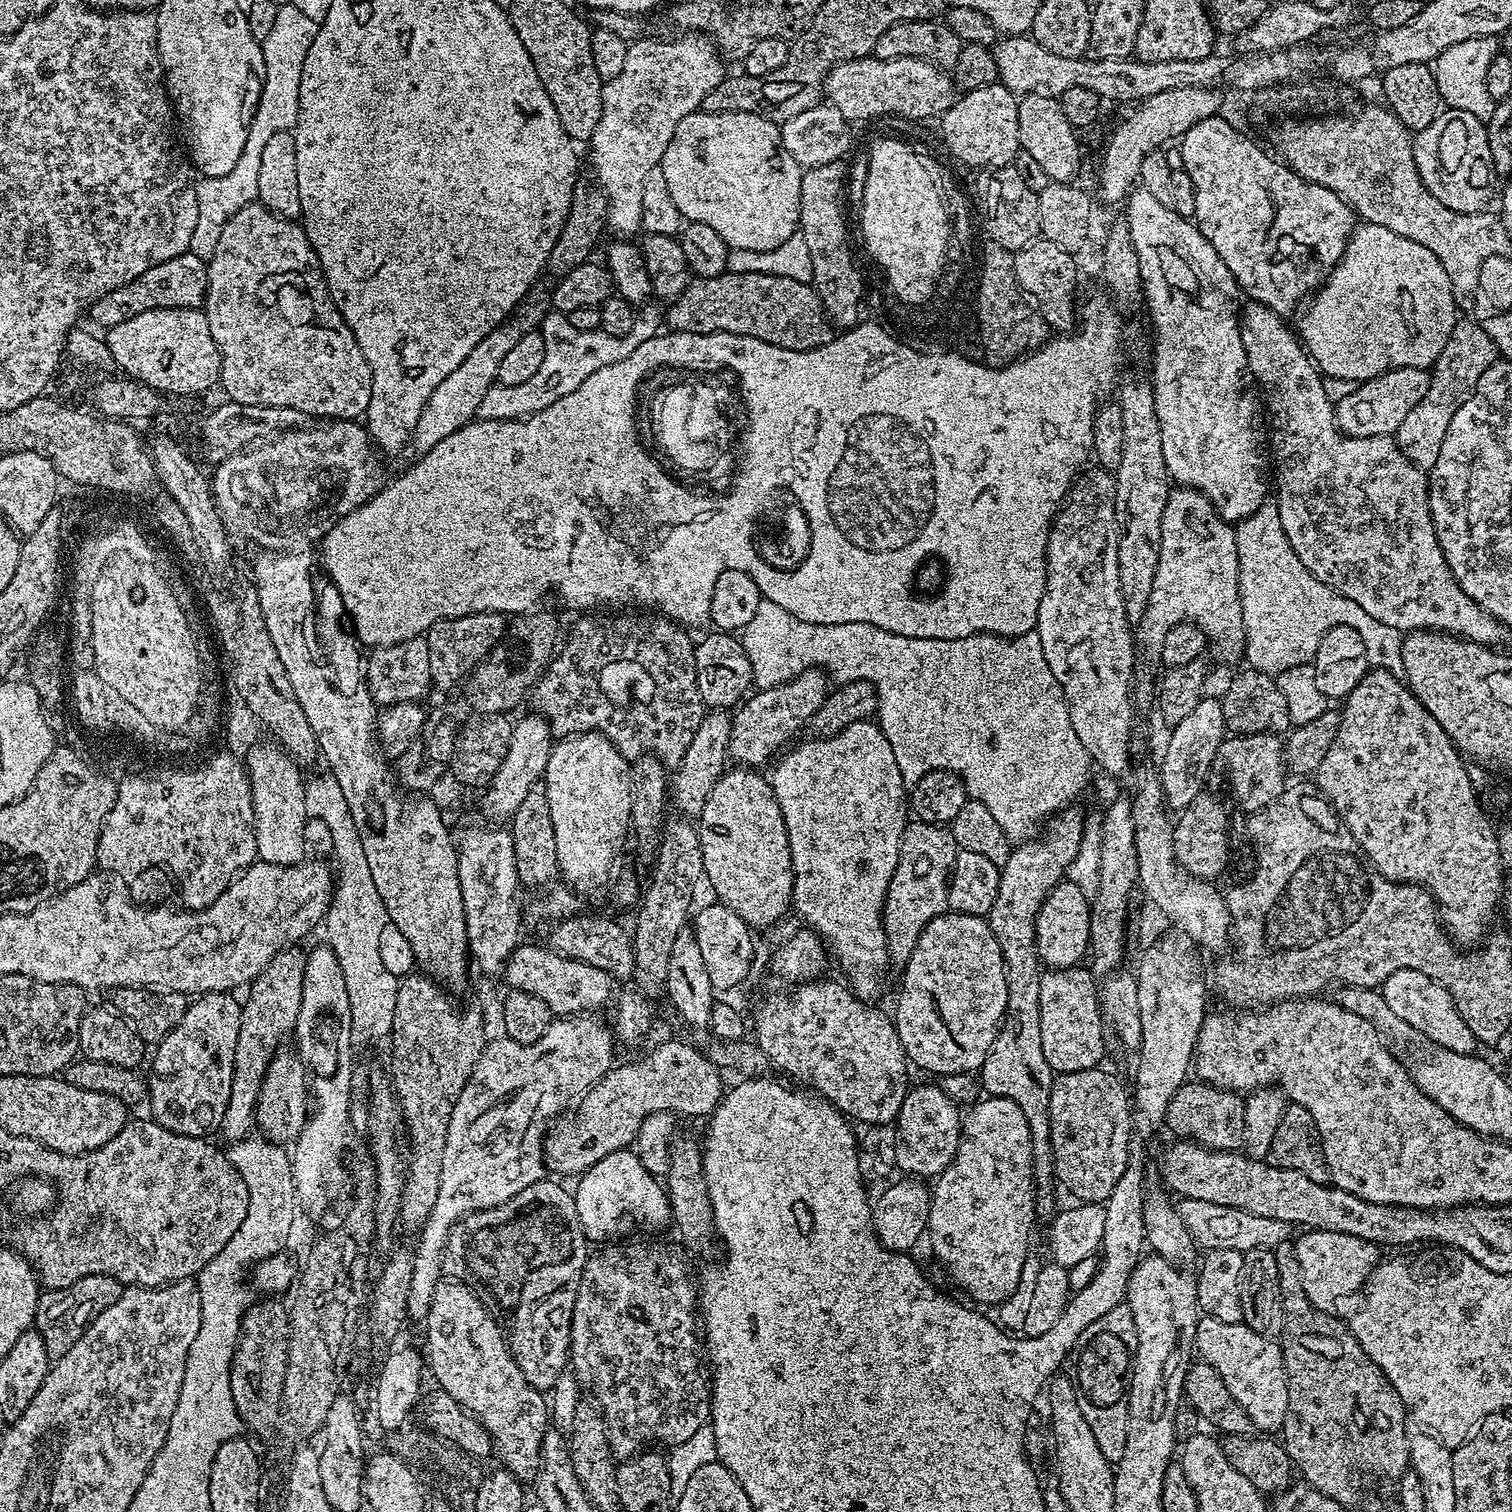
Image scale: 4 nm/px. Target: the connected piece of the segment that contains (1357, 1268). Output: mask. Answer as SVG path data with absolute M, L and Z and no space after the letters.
M1305 1228L1295 1233L1294 1247L1302 1286L1306 1286L1306 1294L1310 1294L1314 1306L1318 1306L1318 1310L1323 1312L1332 1312L1335 1304L1342 1303L1347 1296L1352 1296L1355 1292L1357 1295L1367 1284L1373 1268L1378 1263L1377 1245L1354 1234Z

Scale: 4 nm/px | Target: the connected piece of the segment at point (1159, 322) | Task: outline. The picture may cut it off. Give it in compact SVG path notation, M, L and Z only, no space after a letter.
M1142 186L1133 188L1127 200L1128 205L1124 208L1124 218L1128 226L1126 242L1131 245L1134 254L1138 254L1138 266L1142 266L1142 290L1146 302L1146 314L1148 315L1146 348L1150 353L1152 377L1154 378L1156 397L1158 398L1158 410L1162 414L1162 438L1166 438L1169 469L1179 483L1180 480L1184 483L1181 485L1192 490L1199 490L1207 499L1211 500L1226 517L1229 525L1247 526L1253 524L1270 507L1270 501L1268 501L1270 464L1269 461L1268 464L1264 461L1264 428L1260 425L1262 401L1258 390L1258 382L1254 382L1254 366L1250 366L1252 354L1246 350L1242 312L1236 309L1236 304L1238 305L1236 287L1234 282L1230 282L1230 274L1226 274L1226 270L1222 270L1222 262L1218 262L1218 258L1214 258L1214 254L1210 254L1210 246L1206 246L1206 242L1202 242L1200 233L1195 227L1177 222L1173 217L1168 216L1166 210L1162 206L1158 206L1158 202L1154 202L1154 198L1150 198L1150 194L1146 194L1146 190Z

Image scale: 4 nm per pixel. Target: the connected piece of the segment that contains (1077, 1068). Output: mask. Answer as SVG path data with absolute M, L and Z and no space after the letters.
M1053 971L1045 975L1042 986L1042 1050L1046 1050L1046 1062L1052 1075L1061 1081L1085 1076L1103 1065L1094 986L1087 971Z

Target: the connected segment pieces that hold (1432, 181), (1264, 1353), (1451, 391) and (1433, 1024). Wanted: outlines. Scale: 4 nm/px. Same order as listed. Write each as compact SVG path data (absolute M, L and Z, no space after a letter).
M1449 108L1441 111L1440 116L1426 130L1415 133L1412 142L1412 153L1423 185L1447 209L1454 210L1456 213L1477 215L1488 206L1490 196L1492 194L1493 197L1494 194L1492 186L1494 178L1496 178L1496 171L1490 158L1487 125L1482 120L1475 118L1474 114Z
M1203 1314L1197 1315L1190 1333L1190 1352L1195 1359L1214 1378L1218 1378L1218 1384L1230 1398L1231 1405L1236 1410L1236 1415L1241 1421L1246 1420L1255 1430L1257 1437L1275 1437L1280 1430L1282 1422L1282 1406L1284 1405L1284 1375L1282 1374L1282 1362L1280 1354L1269 1341L1259 1337L1247 1328L1241 1328L1236 1324L1223 1324L1214 1318Z
M1469 322L1469 324L1456 323L1454 330L1448 335L1448 341L1442 350L1442 354L1438 354L1436 363L1430 369L1428 393L1422 398L1420 405L1408 415L1406 422L1402 422L1402 426L1394 437L1396 447L1404 453L1405 458L1421 470L1430 470L1436 465L1438 454L1442 450L1442 444L1446 438L1446 432L1450 430L1450 422L1454 422L1454 414L1458 414L1458 410L1467 402L1468 397L1475 390L1476 383L1482 378L1482 374L1486 374L1486 370L1497 363L1497 360L1496 343L1488 337L1479 324L1475 322Z
M1394 970L1390 978L1382 986L1384 1001L1402 1022L1410 1022L1414 1030L1426 1034L1438 1046L1446 1046L1446 1050L1454 1050L1458 1054L1472 1054L1477 1051L1478 1041L1472 1033L1472 1028L1462 1022L1462 1014L1452 1001L1452 995L1444 985L1426 978L1426 974L1421 974L1419 970Z

